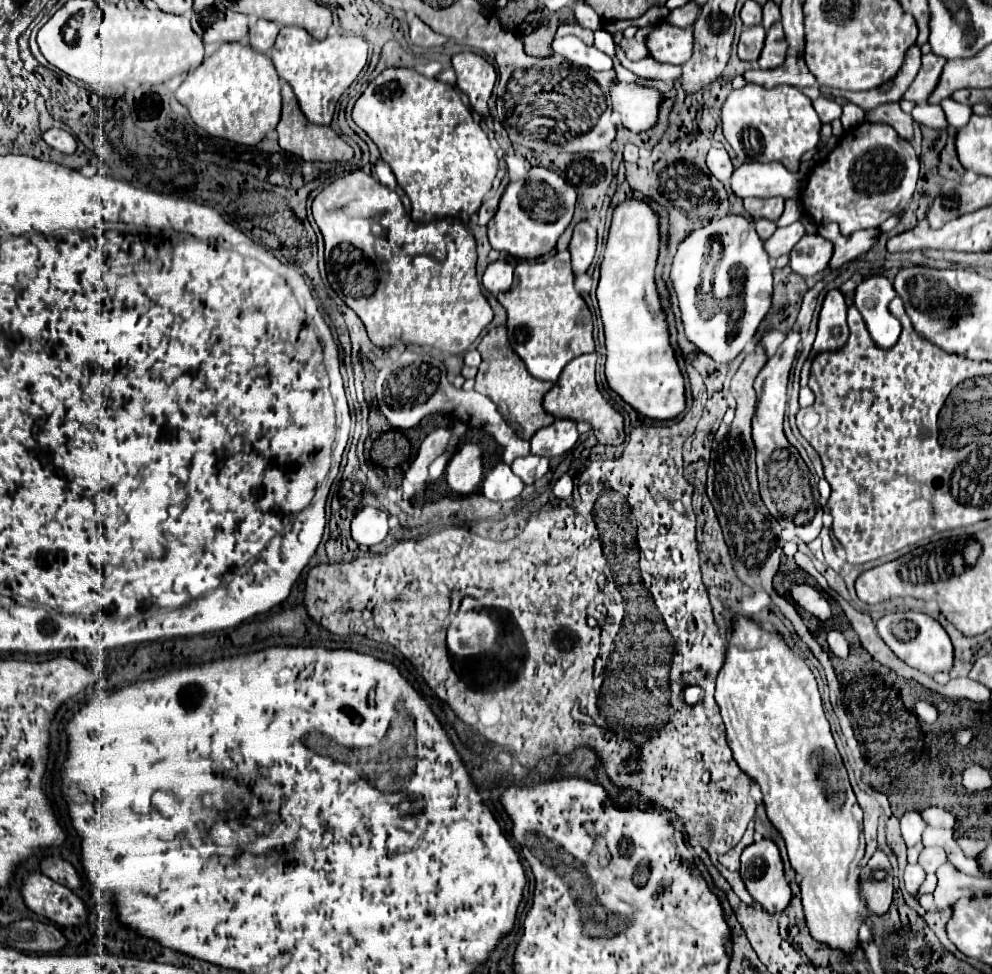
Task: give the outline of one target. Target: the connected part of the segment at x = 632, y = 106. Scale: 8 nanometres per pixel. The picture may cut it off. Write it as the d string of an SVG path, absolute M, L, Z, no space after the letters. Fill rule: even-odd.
M616 81L610 87L614 113L618 121L634 131L634 133L646 133L650 131L658 121L658 111L664 101L664 95L646 85L618 85Z

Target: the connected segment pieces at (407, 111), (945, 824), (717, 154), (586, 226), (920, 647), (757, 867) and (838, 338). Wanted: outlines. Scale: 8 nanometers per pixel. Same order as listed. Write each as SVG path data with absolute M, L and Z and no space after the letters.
M390 67L382 71L360 95L354 105L352 119L378 145L382 159L390 165L398 185L410 197L410 215L416 223L426 223L438 217L458 217L466 223L470 215L478 211L482 197L490 191L496 177L498 157L490 147L488 135L472 119L470 109L460 101L460 95L454 91L454 87L438 79L428 79L414 69Z
M928 807L924 809L922 813L922 819L924 823L932 825L932 827L940 827L940 829L952 829L956 825L956 817L946 811L946 809L940 809L940 807Z
M716 147L710 149L710 153L708 153L708 169L722 183L726 183L734 171L728 153L724 149L716 149Z
M580 221L574 229L570 241L570 255L572 255L572 273L578 277L588 271L596 253L596 229L588 221Z
M916 611L890 613L876 621L876 629L878 629L880 637L884 639L884 643L910 667L914 667L926 675L934 675L938 671L950 671L952 659L954 659L950 637L942 629L942 625L936 619L932 619L930 615L916 613Z
M762 839L762 841L756 841L756 843L752 843L752 845L748 845L744 849L740 877L742 877L750 897L758 905L762 905L768 913L780 913L780 911L784 911L788 907L788 903L792 899L792 891L790 891L788 883L784 881L784 865L782 865L780 851L778 851L774 841Z
M830 289L826 293L820 321L818 321L818 335L812 347L812 357L820 351L836 351L844 347L848 339L848 325L846 325L846 303L840 289Z

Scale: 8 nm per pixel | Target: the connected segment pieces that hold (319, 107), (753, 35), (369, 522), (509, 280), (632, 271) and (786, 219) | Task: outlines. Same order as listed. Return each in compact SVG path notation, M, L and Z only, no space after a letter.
M282 27L272 47L272 61L278 75L292 85L308 121L330 125L338 99L366 65L366 53L368 43L358 35L332 35L318 41L302 27Z
M756 25L756 27L746 27L740 35L740 43L738 43L738 57L742 61L756 61L760 57L760 51L764 47L764 27Z
M364 507L352 519L352 537L360 545L378 545L388 535L388 515L376 507Z
M498 259L486 267L482 283L492 295L498 295L502 291L508 291L508 287L513 284L513 277L514 266L506 259Z
M626 199L614 209L610 235L604 251L604 259L600 265L600 283L596 289L604 337L606 337L606 379L610 389L614 389L628 405L632 405L638 413L650 419L674 419L686 407L684 397L684 379L678 369L674 349L668 341L668 323L662 311L656 283L654 283L654 269L658 259L658 217L656 213L638 199Z
M786 199L786 207L784 207L784 213L780 215L780 219L776 221L778 227L786 227L786 225L792 225L794 221L798 221L802 215L802 207L800 207L800 201L798 199Z

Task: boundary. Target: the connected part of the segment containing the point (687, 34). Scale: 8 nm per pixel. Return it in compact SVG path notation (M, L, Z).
M662 21L648 33L646 47L648 55L658 63L684 65L692 57L692 47L694 47L692 27L680 29Z

